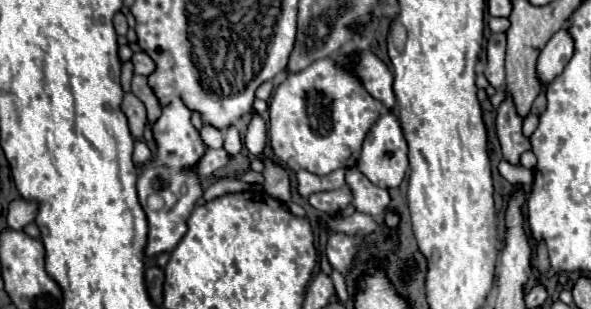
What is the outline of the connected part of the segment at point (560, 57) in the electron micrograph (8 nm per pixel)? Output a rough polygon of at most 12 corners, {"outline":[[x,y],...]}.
{"outline":[[561,28],[537,60],[537,76],[549,84],[575,52],[573,36]]}

